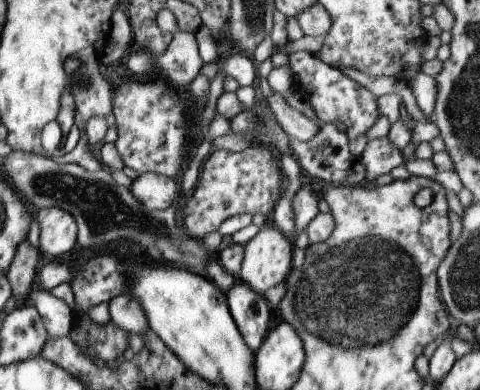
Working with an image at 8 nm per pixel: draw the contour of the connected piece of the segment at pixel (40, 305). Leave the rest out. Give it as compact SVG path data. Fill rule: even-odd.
M37 279L33 281L30 292L29 299L37 308L48 337L69 336L71 325L73 325L73 315L67 303L53 296L51 292L41 289Z

